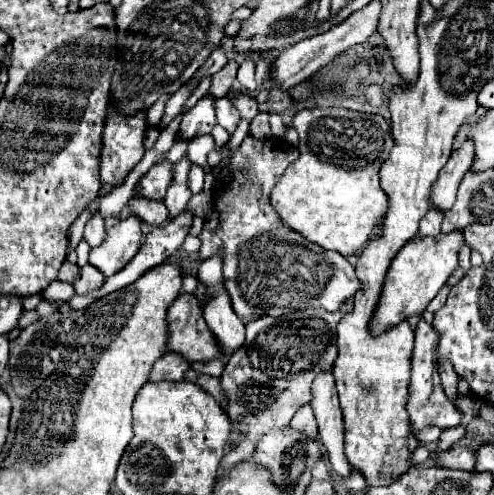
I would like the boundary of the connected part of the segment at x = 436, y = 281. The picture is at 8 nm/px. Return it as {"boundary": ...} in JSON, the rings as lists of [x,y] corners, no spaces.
{"boundary":[[[453,230],[453,234],[437,234],[433,238],[411,238],[389,266],[389,276],[385,278],[385,286],[373,318],[373,332],[383,332],[387,326],[395,326],[403,318],[421,314],[425,306],[437,296],[437,292],[445,286],[449,276],[459,268],[457,256],[463,244],[463,230]]]}

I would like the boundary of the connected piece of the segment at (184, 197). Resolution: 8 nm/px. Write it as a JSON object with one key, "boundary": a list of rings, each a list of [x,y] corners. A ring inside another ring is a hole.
{"boundary":[[[183,158],[181,162],[177,162],[175,164],[175,170],[173,170],[173,184],[171,184],[171,188],[167,190],[167,196],[165,196],[165,206],[167,206],[167,210],[169,210],[169,218],[173,220],[173,218],[177,218],[177,214],[181,214],[185,208],[187,208],[187,204],[189,204],[189,200],[191,200],[191,190],[189,190],[189,186],[187,186],[187,174],[189,174],[189,166],[191,166],[191,162],[189,162],[189,158]]]}

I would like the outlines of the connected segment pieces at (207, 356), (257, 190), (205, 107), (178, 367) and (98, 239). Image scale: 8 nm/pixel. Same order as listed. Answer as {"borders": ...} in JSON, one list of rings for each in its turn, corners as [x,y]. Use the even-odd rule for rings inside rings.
{"borders":[[[[181,294],[169,306],[169,340],[167,348],[171,352],[181,354],[189,362],[197,360],[213,360],[223,358],[221,346],[217,346],[217,338],[207,328],[201,316],[201,304],[191,294]]],[[[247,134],[229,164],[231,174],[217,186],[213,208],[205,216],[203,232],[199,234],[201,258],[209,258],[219,246],[223,248],[225,286],[235,314],[245,324],[253,318],[281,316],[307,308],[337,312],[361,288],[361,280],[345,256],[333,250],[321,250],[321,246],[309,242],[303,234],[289,230],[269,202],[273,186],[297,156],[299,150],[287,142],[257,140]],[[243,162],[251,164],[249,182],[239,178]]],[[[205,94],[199,98],[199,102],[183,116],[181,120],[181,130],[179,136],[183,140],[193,138],[193,136],[201,136],[201,134],[209,134],[213,130],[213,126],[217,124],[215,118],[215,110],[213,110],[213,102],[217,98],[213,94]]],[[[163,354],[153,370],[151,370],[151,376],[149,380],[151,382],[161,382],[161,380],[173,380],[173,382],[179,382],[185,378],[185,372],[189,370],[189,362],[181,362],[181,358],[177,358],[177,354]]],[[[97,214],[91,216],[91,220],[89,220],[87,226],[85,226],[83,240],[85,240],[91,248],[101,246],[101,242],[105,240],[105,222],[101,220],[101,216],[97,216]]]]}

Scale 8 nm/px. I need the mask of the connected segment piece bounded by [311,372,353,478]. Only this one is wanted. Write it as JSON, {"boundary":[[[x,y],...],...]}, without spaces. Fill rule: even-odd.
{"boundary":[[[323,372],[313,382],[313,400],[311,400],[317,424],[319,424],[319,438],[329,454],[329,462],[333,470],[341,478],[349,478],[353,466],[345,458],[345,428],[341,422],[341,408],[335,390],[335,380],[331,372]]]}

